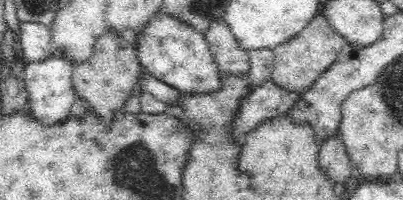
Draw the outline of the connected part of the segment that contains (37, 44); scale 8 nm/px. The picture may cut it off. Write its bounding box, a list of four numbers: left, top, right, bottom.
[19,21,54,64]

